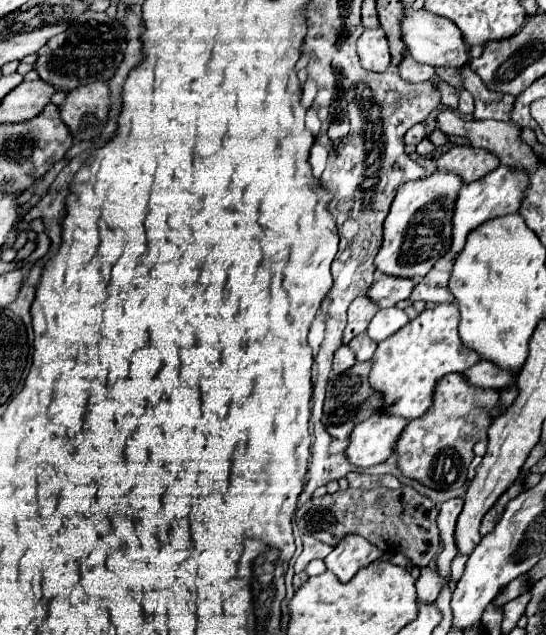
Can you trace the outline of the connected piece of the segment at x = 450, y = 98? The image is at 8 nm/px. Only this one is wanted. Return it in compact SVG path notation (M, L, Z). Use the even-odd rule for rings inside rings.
M434 83L434 85L438 85L442 103L444 103L446 107L456 109L456 107L458 107L458 93L456 93L456 89L454 89L452 85L446 85L446 83Z

